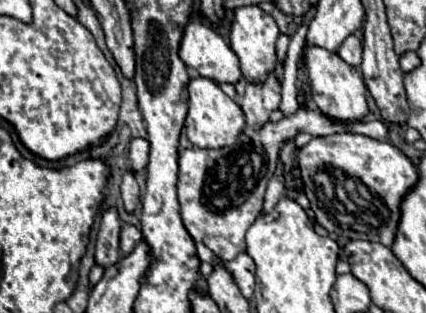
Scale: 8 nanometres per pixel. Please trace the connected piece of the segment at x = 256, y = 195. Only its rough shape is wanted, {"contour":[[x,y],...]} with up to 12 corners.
{"contour":[[299,109],[231,147],[179,155],[181,219],[221,261],[245,251],[295,133],[387,139],[385,121]]}

